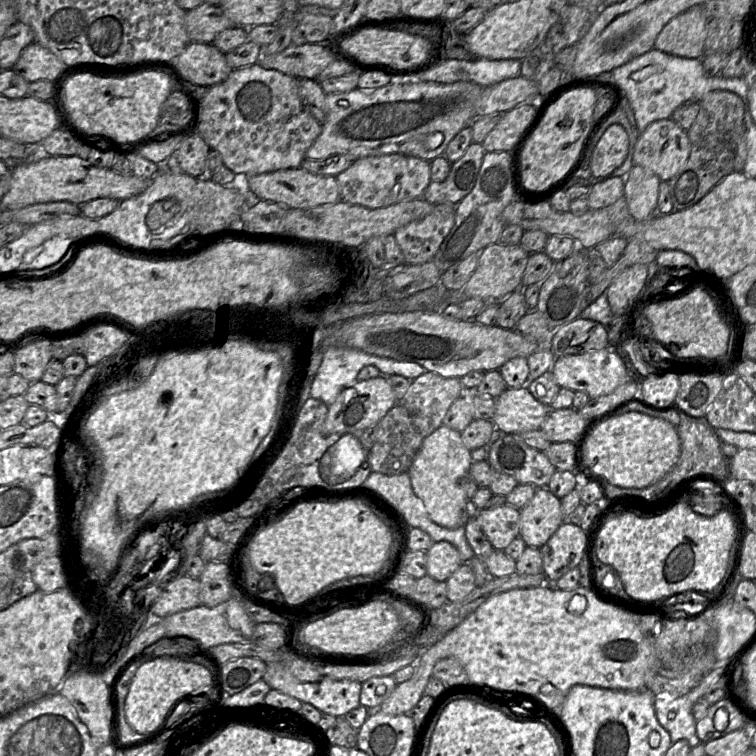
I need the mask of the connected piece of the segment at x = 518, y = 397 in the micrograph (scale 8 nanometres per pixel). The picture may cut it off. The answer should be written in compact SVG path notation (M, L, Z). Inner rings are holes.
M526 386L507 388L495 398L495 412L492 423L497 434L520 434L538 430L550 405L537 401Z

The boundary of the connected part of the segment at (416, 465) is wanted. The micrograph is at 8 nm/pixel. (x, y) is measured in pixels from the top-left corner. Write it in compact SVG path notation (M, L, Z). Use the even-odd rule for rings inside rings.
M443 425L434 430L424 438L407 471L413 492L422 501L429 518L437 525L448 529L464 526L466 519L470 515L476 514L470 512L470 502L461 487L461 480L469 477L469 470L476 454L472 454L465 447L460 433Z

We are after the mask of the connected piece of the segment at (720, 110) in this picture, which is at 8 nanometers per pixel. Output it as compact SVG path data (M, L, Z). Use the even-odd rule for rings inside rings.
M714 90L707 93L699 101L699 113L687 133L691 143L690 156L678 173L668 181L675 211L693 206L723 178L735 171L737 145L746 133L743 100L737 94L727 90Z

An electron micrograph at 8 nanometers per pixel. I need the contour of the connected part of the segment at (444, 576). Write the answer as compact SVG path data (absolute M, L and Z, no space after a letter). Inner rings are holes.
M433 542L426 551L427 575L445 582L463 564L458 550L450 543Z

